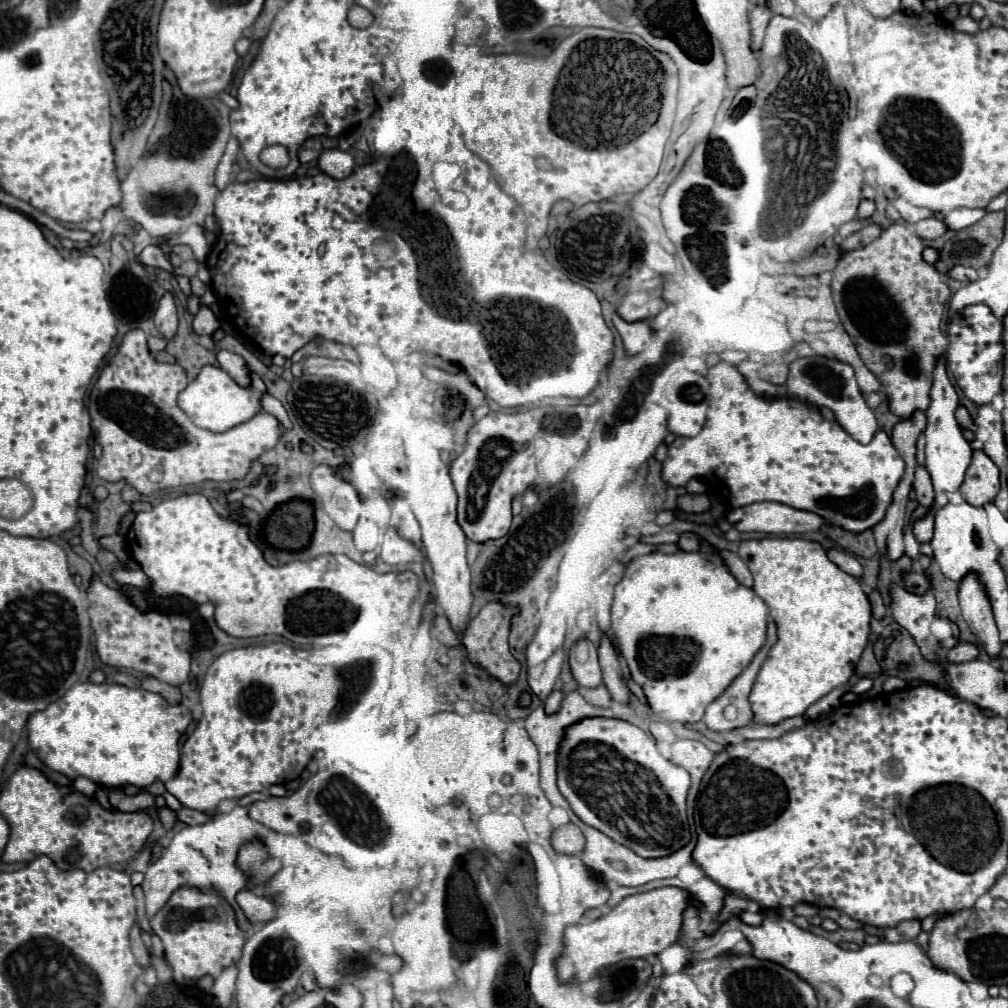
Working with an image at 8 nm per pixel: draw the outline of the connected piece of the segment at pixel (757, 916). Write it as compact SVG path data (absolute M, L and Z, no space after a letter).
M742 911L742 913L738 913L738 919L740 919L742 923L746 923L746 925L762 925L762 921L764 921L764 911L756 911L756 913L752 913L752 911Z

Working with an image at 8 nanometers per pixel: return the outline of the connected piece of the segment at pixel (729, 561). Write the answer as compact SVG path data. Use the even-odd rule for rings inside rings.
M720 551L720 557L724 559L724 563L726 563L726 567L730 569L730 573L734 573L734 577L738 577L738 581L740 581L742 585L752 587L752 583L754 583L754 581L752 581L752 575L750 575L746 563L744 563L736 553L732 553L732 551Z

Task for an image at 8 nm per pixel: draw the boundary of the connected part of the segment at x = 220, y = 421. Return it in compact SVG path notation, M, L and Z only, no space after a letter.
M204 365L198 377L178 395L178 407L194 421L194 425L220 433L228 431L240 423L252 419L258 411L262 411L262 397L268 393L266 383L260 375L250 371L250 387L240 387L224 369L214 365Z

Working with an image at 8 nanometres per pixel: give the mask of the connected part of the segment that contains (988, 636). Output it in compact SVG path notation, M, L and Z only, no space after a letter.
M968 573L960 579L958 601L962 609L962 617L978 637L978 643L992 655L998 657L1002 643L998 639L998 627L992 615L990 599L986 587L980 583L978 573Z

